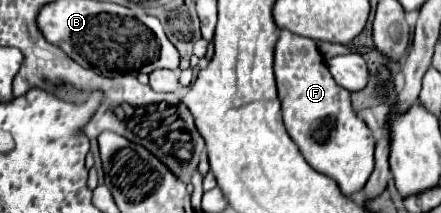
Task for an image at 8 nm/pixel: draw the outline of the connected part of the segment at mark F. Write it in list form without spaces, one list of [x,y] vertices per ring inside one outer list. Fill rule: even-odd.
[[[281,29],[275,45],[275,79],[287,133],[301,149],[305,161],[331,177],[345,197],[359,193],[375,167],[375,141],[369,127],[355,115],[349,91],[331,77],[315,43]]]

